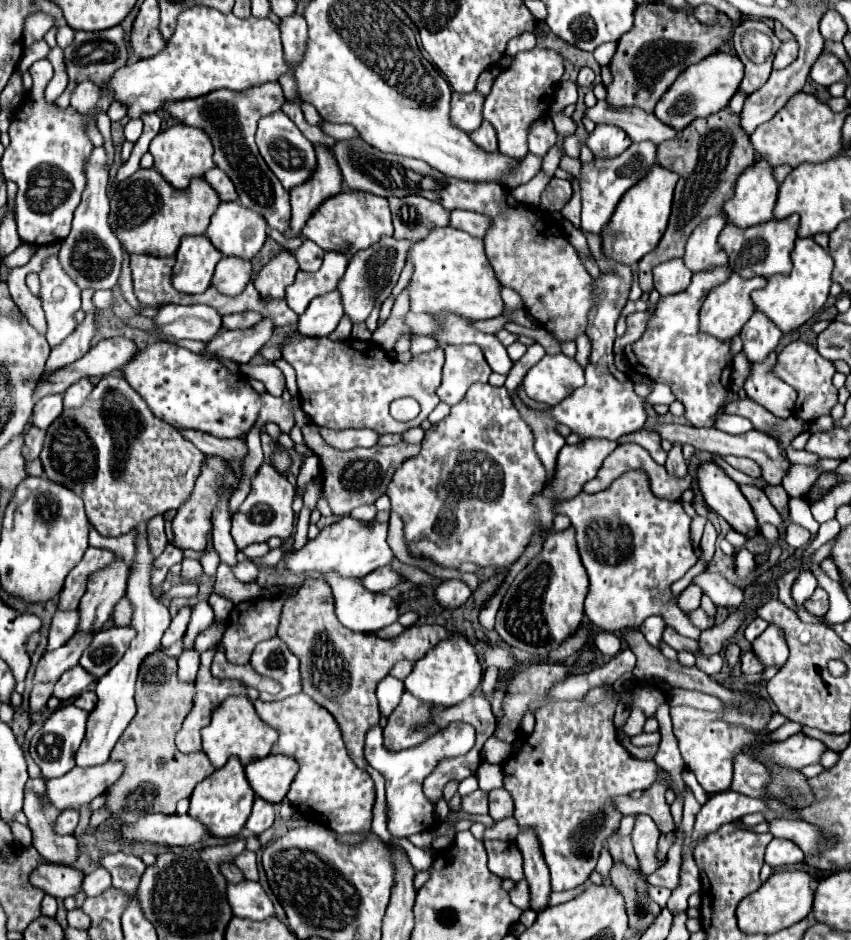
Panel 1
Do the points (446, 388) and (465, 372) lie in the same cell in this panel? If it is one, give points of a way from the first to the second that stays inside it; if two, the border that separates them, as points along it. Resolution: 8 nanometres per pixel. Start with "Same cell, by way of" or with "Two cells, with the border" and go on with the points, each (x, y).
Same cell, by way of (456, 378)

